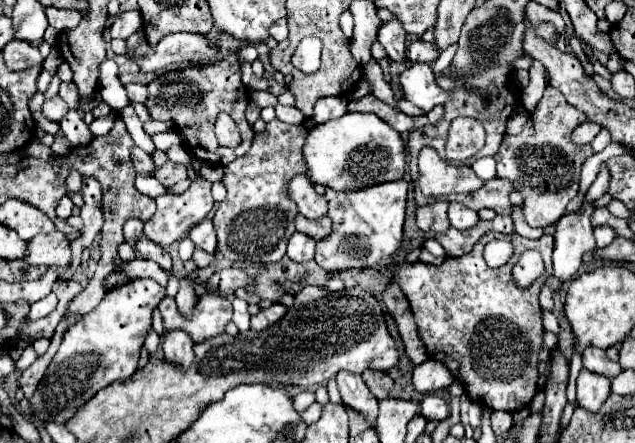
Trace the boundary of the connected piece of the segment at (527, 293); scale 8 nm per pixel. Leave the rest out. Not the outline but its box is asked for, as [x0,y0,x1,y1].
[390,234,554,412]

